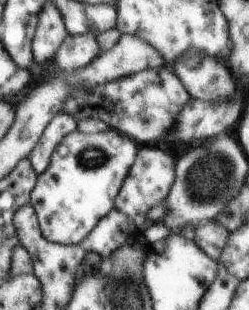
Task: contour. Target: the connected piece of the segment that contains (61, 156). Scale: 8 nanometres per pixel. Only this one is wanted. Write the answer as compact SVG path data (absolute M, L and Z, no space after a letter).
M109 128L104 132L86 134L78 130L68 133L55 146L50 162L31 192L30 204L36 216L42 234L53 243L61 245L78 244L88 233L112 210L124 179L134 164L140 145L116 129Z

